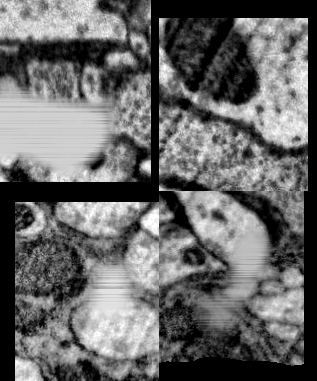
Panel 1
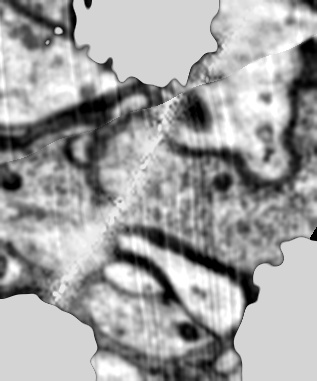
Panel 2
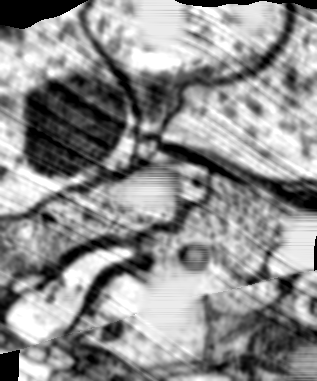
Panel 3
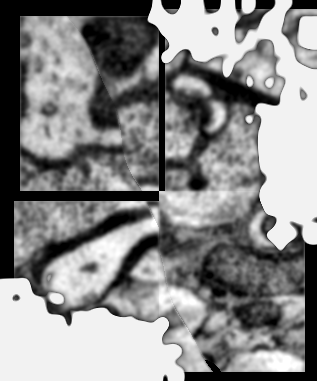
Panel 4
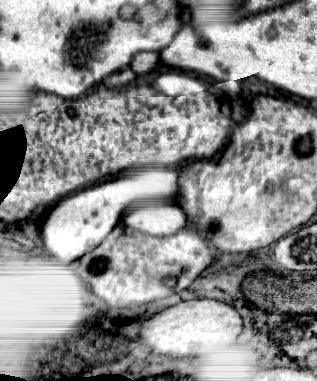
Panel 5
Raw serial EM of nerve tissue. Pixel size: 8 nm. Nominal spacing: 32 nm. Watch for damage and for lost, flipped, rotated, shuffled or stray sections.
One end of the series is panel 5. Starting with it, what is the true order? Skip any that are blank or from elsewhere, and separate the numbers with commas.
5, 2, 4, 1, 3

